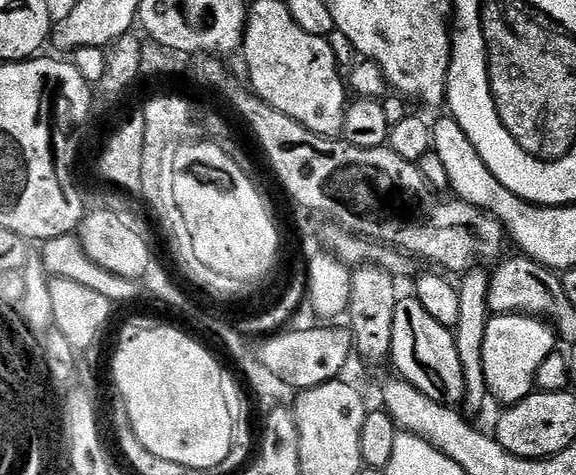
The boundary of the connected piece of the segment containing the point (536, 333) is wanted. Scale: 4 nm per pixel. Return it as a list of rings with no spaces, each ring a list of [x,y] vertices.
[[[492,315],[487,321],[483,347],[483,366],[488,393],[494,399],[496,396],[503,406],[521,402],[536,391],[537,370],[541,362],[545,362],[545,358],[549,358],[549,354],[556,351],[556,348],[557,333],[550,323],[534,316]]]

